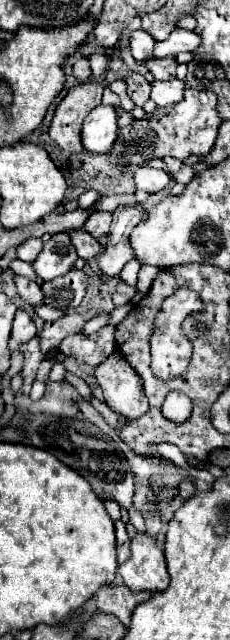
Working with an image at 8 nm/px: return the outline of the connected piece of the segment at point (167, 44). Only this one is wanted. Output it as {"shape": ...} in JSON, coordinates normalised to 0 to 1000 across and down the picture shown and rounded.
{"shape":[[[752,47],[709,66],[683,66],[665,75],[674,91],[770,88],[778,81],[839,81],[857,75],[857,53],[822,47]]]}

